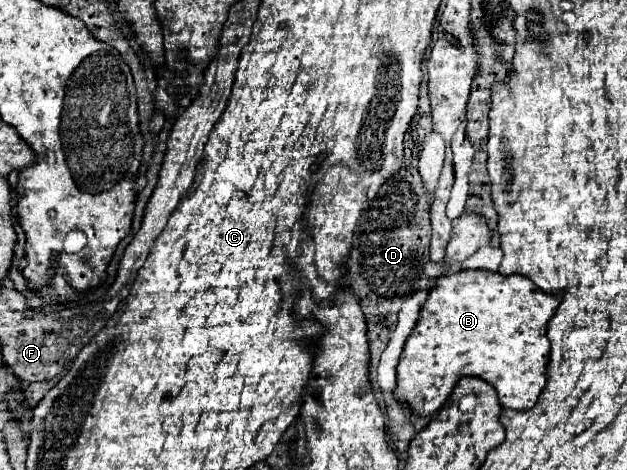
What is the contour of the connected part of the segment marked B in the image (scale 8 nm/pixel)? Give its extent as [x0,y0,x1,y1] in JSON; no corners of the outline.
[395,269,559,417]

